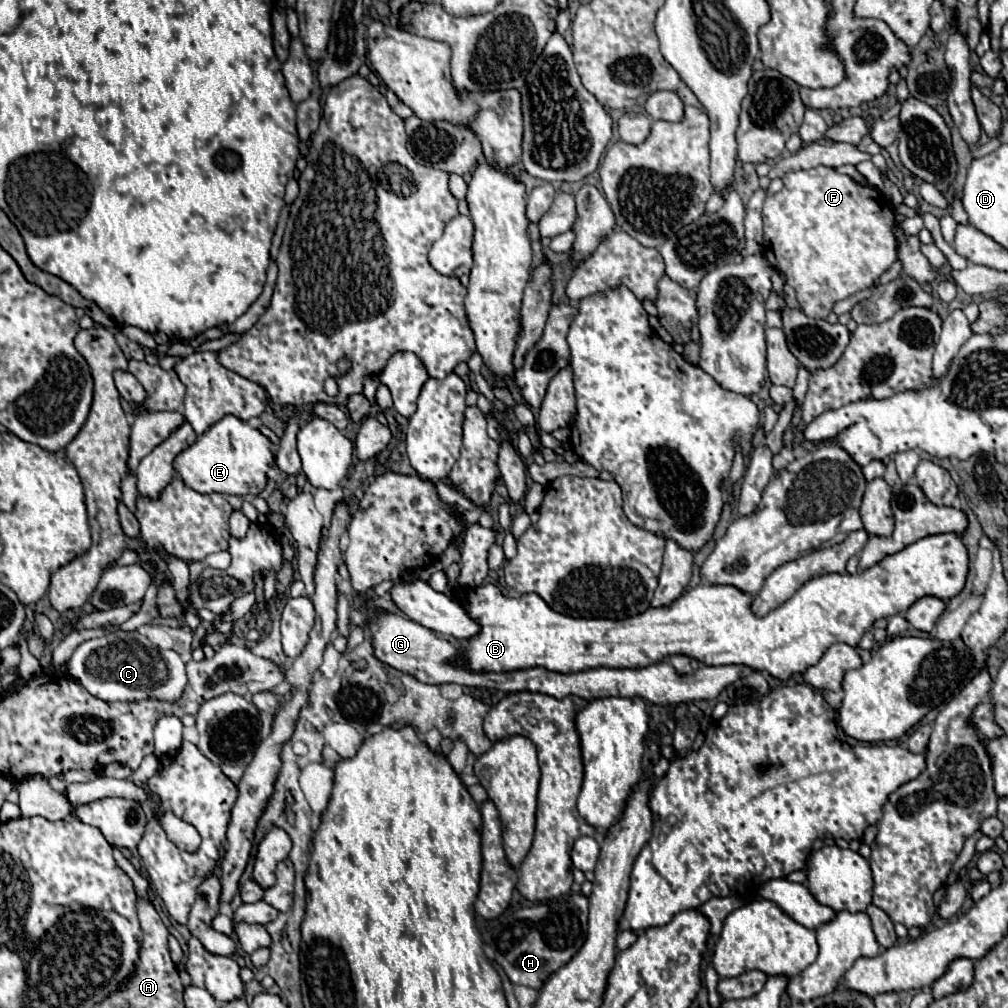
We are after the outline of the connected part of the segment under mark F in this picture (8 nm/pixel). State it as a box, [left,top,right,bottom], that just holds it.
[763,165,897,319]

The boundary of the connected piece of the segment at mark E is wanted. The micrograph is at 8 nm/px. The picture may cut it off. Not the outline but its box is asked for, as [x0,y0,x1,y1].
[175,415,273,495]

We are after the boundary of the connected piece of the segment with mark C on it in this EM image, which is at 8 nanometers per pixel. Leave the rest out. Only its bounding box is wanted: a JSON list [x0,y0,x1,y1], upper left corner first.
[69,631,187,701]

